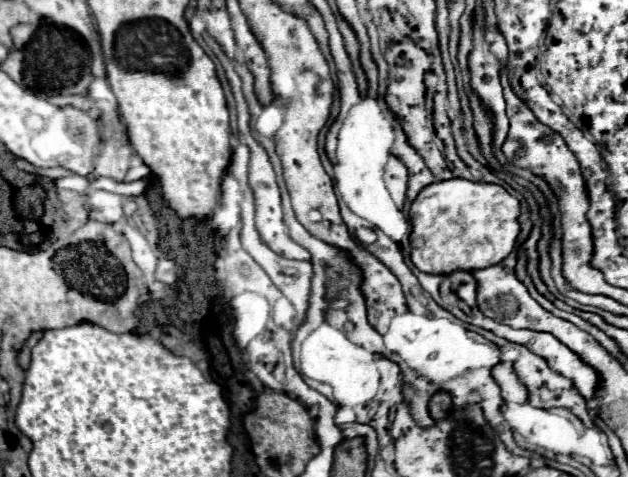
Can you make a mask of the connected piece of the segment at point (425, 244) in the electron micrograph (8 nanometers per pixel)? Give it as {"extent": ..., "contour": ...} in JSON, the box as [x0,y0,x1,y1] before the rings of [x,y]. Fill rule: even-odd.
{"extent":[411,178,519,274],"contour":[[[463,178],[441,180],[425,186],[411,204],[411,262],[429,274],[449,274],[455,270],[477,270],[501,262],[513,248],[519,234],[519,202],[503,186],[469,182]]]}

